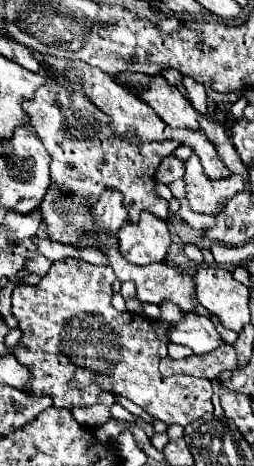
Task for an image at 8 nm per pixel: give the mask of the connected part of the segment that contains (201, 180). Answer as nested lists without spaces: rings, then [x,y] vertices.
[[[196,153],[186,161],[184,185],[186,185],[186,199],[190,201],[190,207],[196,213],[216,215],[222,203],[238,193],[238,191],[226,191],[226,185],[220,185],[220,181],[210,181],[202,171]]]

